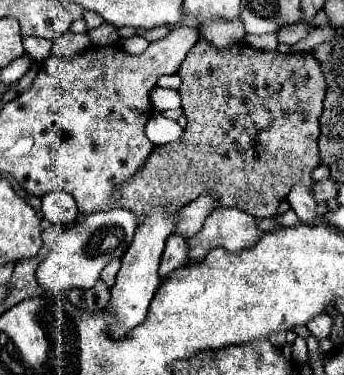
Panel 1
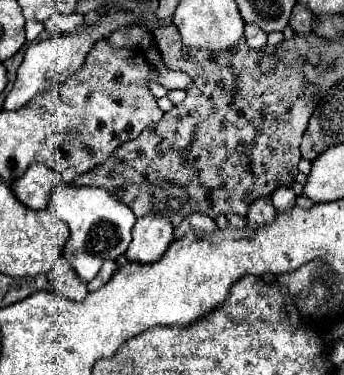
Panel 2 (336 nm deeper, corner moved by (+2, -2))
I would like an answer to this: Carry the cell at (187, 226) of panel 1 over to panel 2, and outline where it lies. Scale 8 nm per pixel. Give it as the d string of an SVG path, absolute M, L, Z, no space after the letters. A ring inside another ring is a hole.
M155 214L137 218L131 234L133 240L125 252L129 262L155 262L165 254L167 246L173 242L173 226L169 218Z

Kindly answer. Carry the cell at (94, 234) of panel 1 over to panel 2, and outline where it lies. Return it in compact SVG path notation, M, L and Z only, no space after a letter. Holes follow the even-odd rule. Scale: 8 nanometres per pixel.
M59 182L51 194L51 208L69 226L69 240L63 246L63 258L85 282L97 276L103 260L115 260L127 250L131 242L131 228L135 224L135 216L129 206L115 200L105 188L71 186Z

